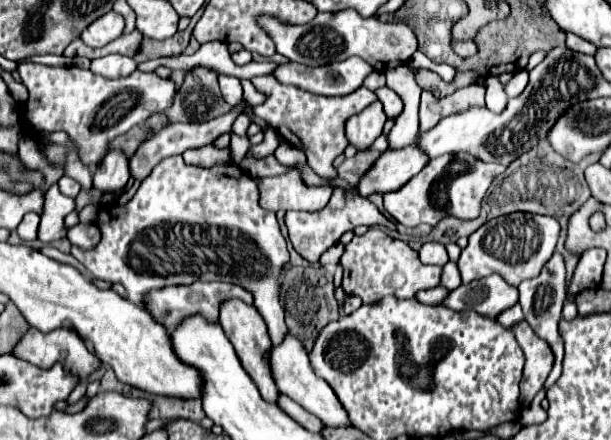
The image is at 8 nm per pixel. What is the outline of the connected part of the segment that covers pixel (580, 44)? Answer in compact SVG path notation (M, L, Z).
M567 33L567 47L571 51L579 51L579 53L585 53L585 55L595 55L595 47L591 43L587 43L585 39L573 35L573 33Z

